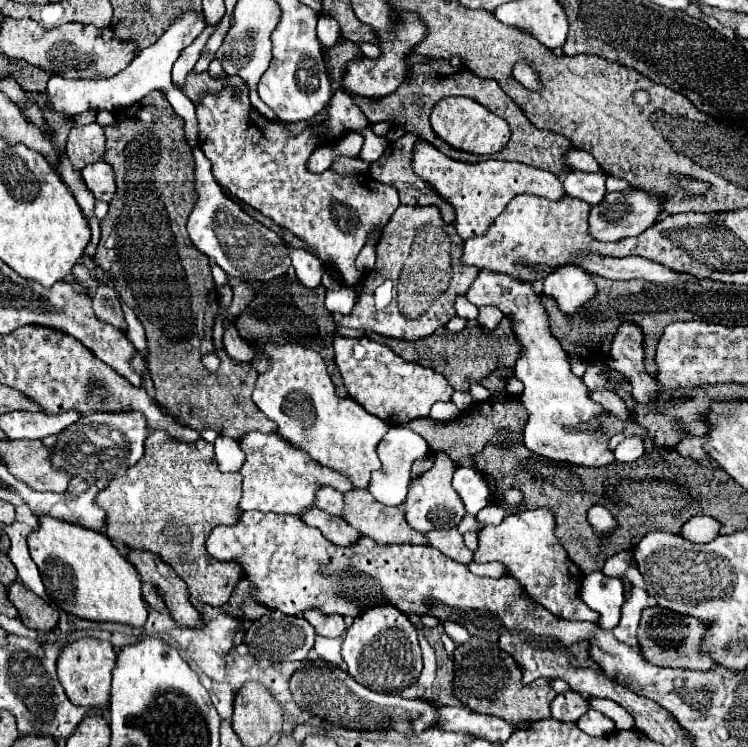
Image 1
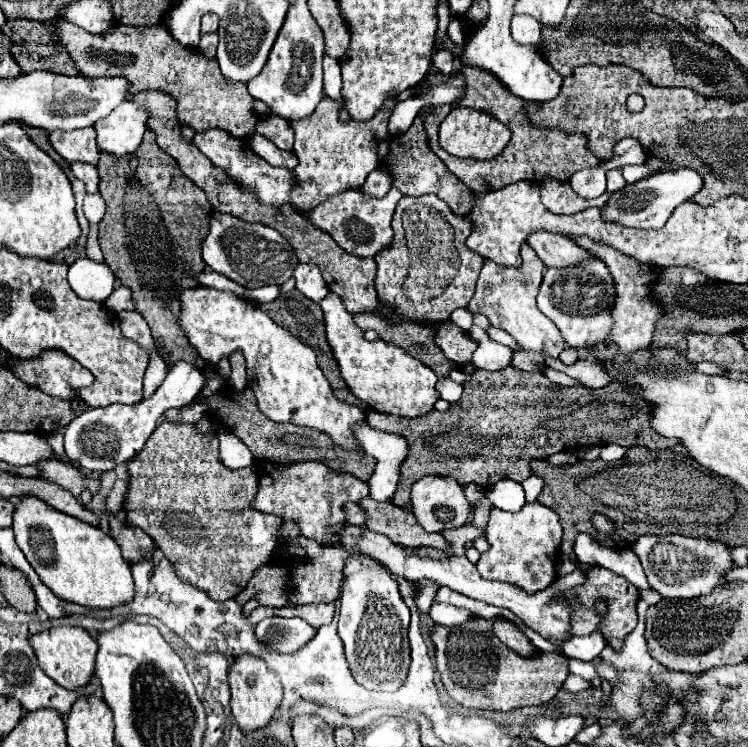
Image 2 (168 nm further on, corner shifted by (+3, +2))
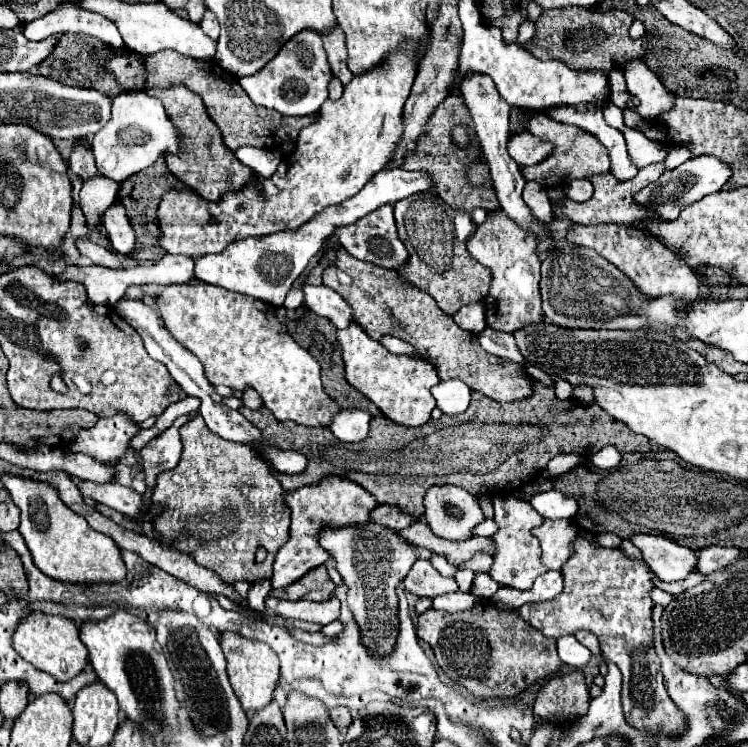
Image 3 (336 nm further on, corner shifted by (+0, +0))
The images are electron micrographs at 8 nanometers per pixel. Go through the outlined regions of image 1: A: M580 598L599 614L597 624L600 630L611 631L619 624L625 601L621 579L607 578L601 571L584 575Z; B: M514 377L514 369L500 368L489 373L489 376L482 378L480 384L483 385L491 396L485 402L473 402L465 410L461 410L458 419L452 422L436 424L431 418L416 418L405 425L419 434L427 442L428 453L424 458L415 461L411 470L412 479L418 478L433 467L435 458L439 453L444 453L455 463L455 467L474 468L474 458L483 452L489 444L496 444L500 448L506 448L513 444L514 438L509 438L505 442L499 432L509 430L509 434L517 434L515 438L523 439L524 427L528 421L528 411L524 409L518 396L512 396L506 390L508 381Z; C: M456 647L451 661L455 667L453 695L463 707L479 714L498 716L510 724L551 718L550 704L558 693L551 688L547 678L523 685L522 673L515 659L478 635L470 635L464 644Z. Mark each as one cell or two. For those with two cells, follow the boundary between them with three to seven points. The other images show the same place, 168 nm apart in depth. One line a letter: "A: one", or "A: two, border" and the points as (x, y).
A: one
B: one
C: one

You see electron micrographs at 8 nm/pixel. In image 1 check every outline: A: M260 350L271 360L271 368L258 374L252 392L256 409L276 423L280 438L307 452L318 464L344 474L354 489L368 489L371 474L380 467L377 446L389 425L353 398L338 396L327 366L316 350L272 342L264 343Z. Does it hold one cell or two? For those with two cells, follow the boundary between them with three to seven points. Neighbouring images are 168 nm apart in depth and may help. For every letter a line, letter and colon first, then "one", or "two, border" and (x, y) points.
A: one

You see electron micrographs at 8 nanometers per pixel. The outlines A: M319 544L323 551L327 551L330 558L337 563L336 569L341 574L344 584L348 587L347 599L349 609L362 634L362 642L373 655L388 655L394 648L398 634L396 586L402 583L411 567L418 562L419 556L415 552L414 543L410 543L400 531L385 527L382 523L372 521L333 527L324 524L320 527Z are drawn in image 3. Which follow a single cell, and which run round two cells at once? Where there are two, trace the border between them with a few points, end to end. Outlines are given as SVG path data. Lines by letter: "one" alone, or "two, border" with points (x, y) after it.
A: one

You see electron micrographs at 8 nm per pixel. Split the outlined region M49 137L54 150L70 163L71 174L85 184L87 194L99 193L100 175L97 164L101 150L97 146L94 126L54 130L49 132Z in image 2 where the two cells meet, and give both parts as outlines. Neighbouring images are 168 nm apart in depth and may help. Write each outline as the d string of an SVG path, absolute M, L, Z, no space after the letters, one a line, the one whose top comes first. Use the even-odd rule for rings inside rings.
M94 126L73 130L49 132L50 143L58 154L69 163L85 162L97 166L100 149L97 146L97 132Z
M75 162L70 163L69 168L71 174L85 184L87 194L99 193L100 175L97 166L85 162Z

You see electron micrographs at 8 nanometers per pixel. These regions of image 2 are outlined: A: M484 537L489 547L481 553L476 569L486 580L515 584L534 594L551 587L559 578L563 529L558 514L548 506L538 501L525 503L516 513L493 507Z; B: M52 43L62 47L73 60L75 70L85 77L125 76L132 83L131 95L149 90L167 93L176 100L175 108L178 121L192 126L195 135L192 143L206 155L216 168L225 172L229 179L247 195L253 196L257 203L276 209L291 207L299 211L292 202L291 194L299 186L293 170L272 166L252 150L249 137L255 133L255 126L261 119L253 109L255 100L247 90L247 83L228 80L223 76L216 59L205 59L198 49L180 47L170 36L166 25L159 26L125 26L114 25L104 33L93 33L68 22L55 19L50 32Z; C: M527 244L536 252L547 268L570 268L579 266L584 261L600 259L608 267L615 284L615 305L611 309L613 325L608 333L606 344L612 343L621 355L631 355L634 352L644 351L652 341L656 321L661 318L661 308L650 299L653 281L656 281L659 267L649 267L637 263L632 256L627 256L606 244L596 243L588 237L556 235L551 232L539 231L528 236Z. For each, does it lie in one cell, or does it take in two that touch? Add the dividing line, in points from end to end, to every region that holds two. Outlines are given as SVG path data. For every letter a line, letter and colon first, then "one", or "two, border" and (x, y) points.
A: one
B: two, border (195, 132), (219, 127), (233, 135), (248, 137)
C: two, border (569, 238), (589, 249), (597, 258)

